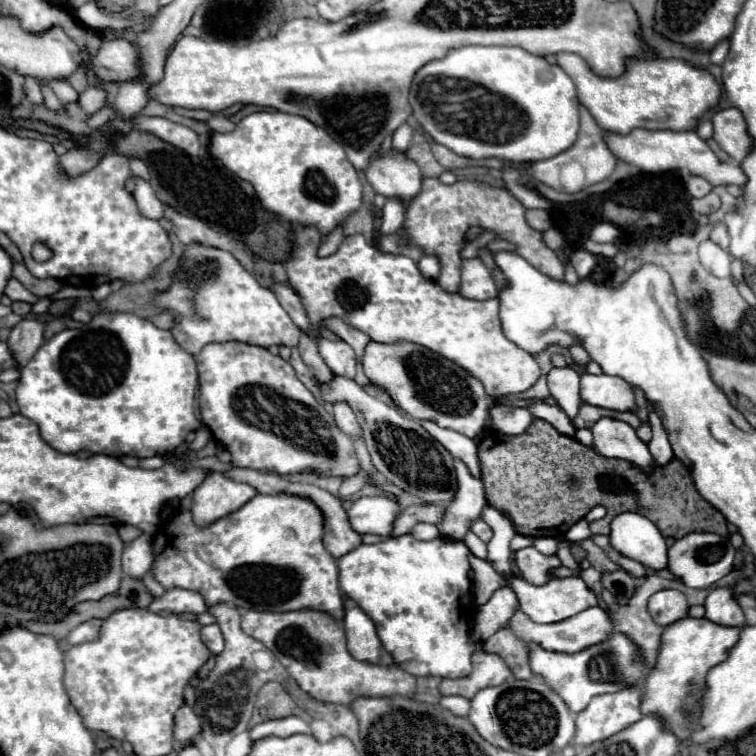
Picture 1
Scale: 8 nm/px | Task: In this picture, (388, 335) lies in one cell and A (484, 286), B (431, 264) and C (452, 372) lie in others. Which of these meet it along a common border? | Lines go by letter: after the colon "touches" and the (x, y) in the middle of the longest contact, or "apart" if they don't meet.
A: touches (475, 299)
B: touches (422, 274)
C: touches (440, 356)

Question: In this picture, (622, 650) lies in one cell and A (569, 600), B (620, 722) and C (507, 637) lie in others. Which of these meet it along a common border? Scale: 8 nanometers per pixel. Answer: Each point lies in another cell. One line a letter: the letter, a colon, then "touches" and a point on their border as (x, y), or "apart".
A: apart
B: touches (611, 692)
C: touches (529, 660)

